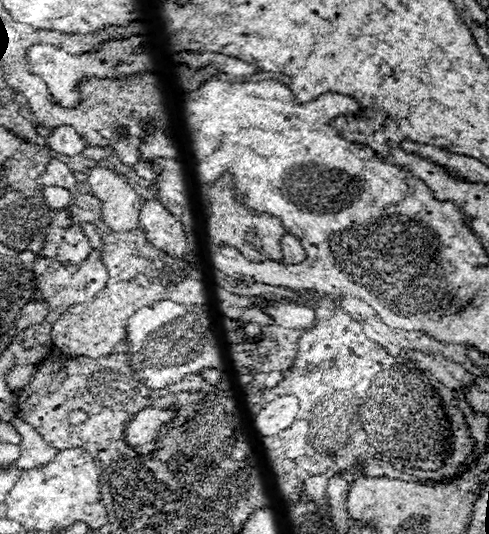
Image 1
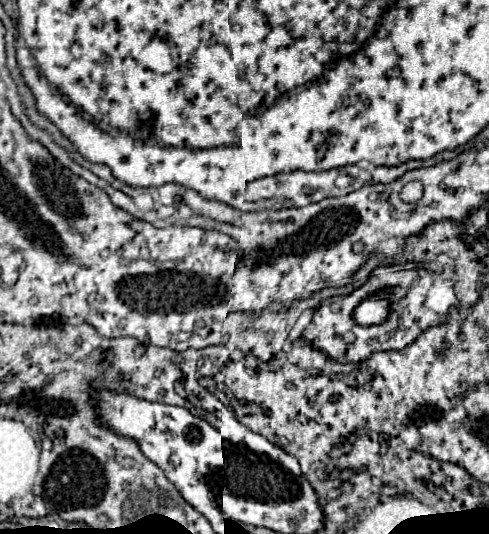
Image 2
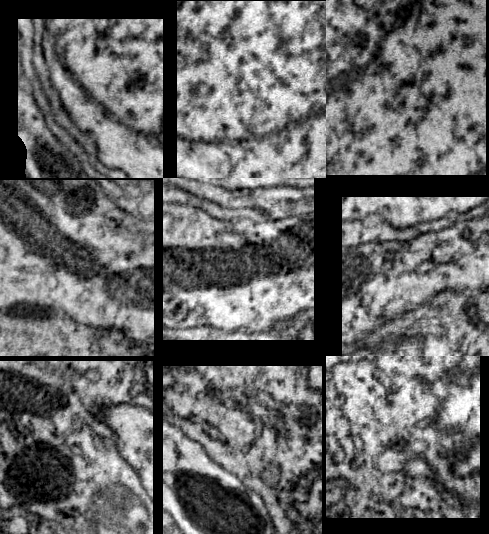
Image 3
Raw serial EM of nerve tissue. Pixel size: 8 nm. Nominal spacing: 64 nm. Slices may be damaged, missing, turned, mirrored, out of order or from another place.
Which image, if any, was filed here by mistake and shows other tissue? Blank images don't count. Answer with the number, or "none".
1

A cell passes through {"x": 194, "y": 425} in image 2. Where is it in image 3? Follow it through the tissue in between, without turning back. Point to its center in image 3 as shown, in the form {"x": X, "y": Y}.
{"x": 223, "y": 519}

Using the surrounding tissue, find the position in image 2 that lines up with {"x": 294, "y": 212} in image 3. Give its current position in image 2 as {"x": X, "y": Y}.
{"x": 314, "y": 199}

